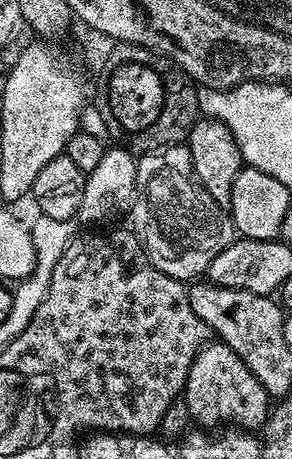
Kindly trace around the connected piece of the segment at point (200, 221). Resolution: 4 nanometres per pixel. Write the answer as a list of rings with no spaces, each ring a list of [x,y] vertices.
[[[186,146],[164,147],[154,153],[144,154],[138,160],[136,185],[137,194],[129,210],[132,223],[130,226],[142,243],[147,259],[157,269],[161,269],[161,273],[180,281],[198,280],[206,272],[213,257],[217,257],[217,253],[221,253],[230,243],[235,242],[237,232],[234,221],[231,220],[230,214],[199,186],[191,164],[191,153]]]

